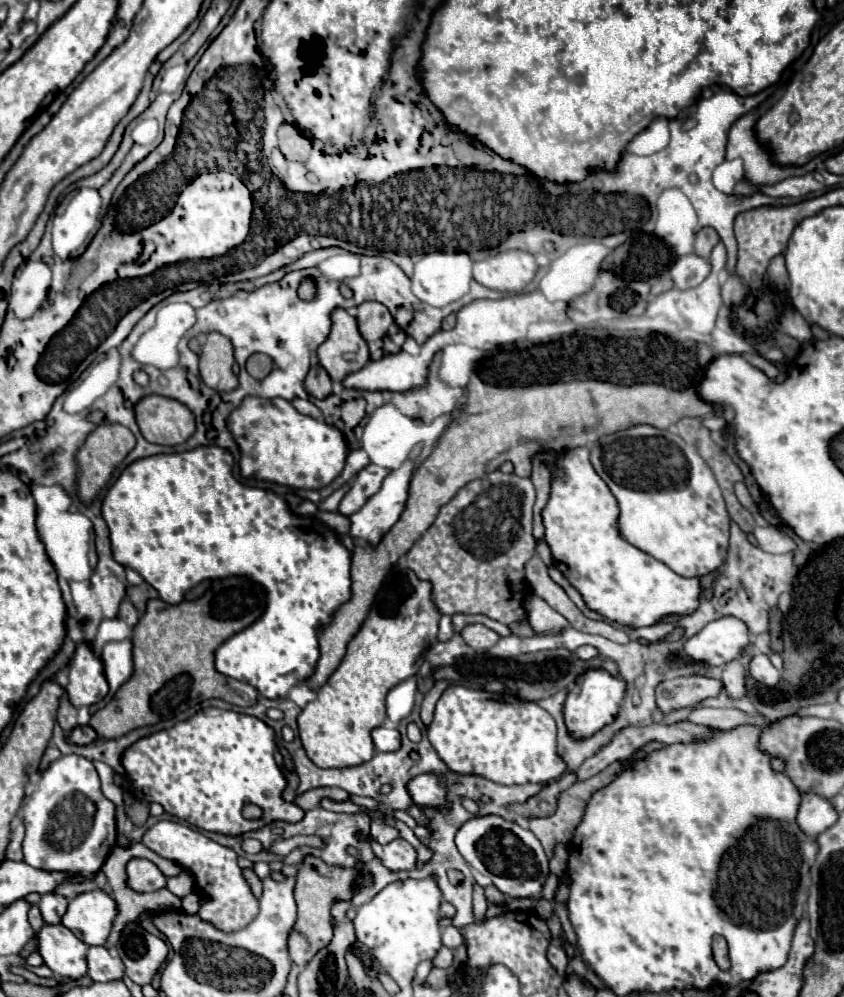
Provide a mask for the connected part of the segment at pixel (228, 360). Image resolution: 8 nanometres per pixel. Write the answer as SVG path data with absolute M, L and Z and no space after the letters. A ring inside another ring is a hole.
M210 333L200 353L200 375L202 381L216 391L232 391L238 385L232 373L234 351L230 339L220 333Z

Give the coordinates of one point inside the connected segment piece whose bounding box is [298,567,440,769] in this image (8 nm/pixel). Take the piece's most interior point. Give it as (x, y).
(335, 728)

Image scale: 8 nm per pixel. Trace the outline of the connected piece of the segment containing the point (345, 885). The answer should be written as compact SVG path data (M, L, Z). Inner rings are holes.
M308 855L302 859L296 875L294 897L298 903L298 919L288 935L288 953L290 959L304 967L322 947L326 947L332 939L332 925L330 925L330 905L334 899L352 899L352 885L356 879L356 869L342 869L326 865L322 859Z

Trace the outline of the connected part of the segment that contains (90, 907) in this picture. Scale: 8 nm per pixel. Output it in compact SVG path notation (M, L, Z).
M102 889L80 893L70 901L62 917L62 925L74 931L86 945L104 945L112 923L118 915L118 905Z

